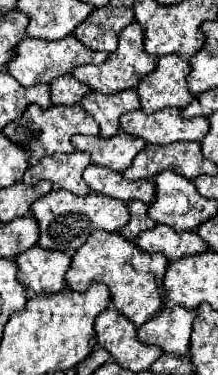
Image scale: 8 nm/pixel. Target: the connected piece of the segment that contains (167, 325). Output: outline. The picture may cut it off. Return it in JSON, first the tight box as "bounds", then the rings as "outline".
{"bounds":[137,306,195,354],"outline":[[[181,306],[165,308],[153,320],[137,328],[137,338],[145,344],[161,346],[163,352],[187,354],[195,316],[195,310],[187,310]]]}

